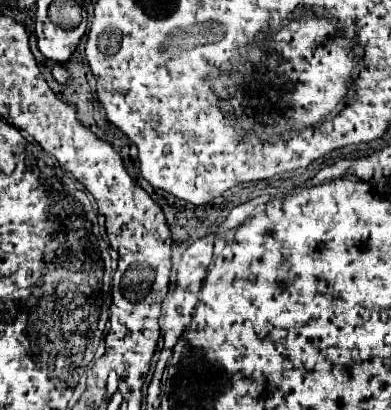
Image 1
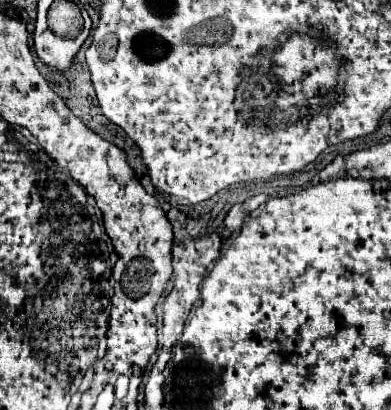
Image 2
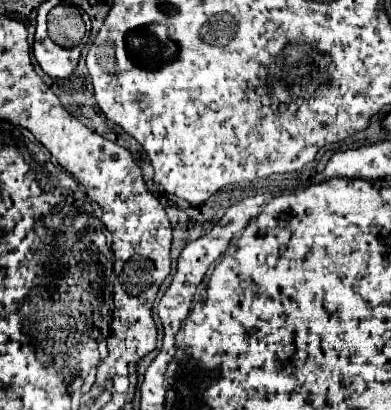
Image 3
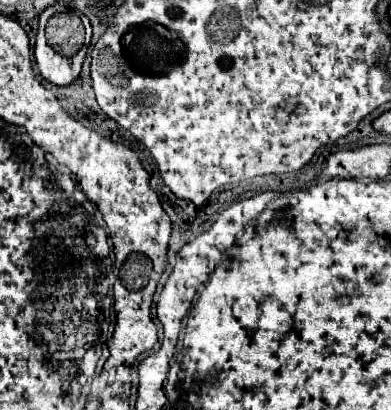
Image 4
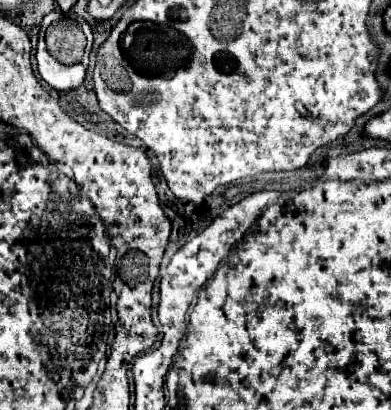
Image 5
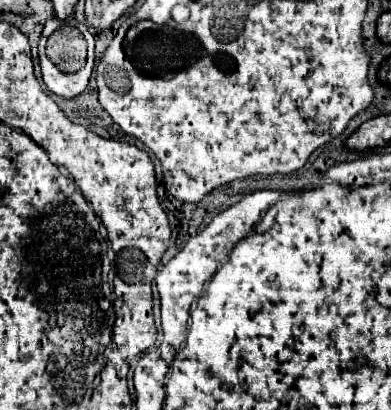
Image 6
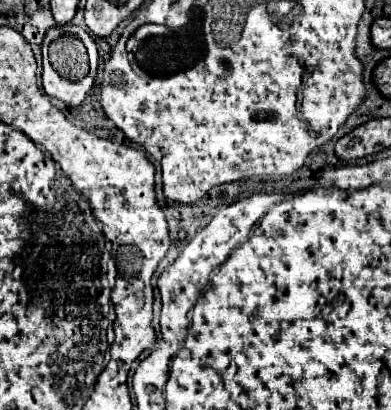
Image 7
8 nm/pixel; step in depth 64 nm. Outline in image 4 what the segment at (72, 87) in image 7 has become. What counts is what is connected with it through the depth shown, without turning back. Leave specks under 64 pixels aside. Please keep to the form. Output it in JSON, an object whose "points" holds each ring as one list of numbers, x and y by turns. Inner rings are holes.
{"points":[[40,14,40,24,38,24,38,38,36,38,36,48,34,48,34,56,36,56,36,64,40,68,40,74,54,86,68,86,72,84,82,70,82,62,86,56,86,48,82,48,76,56,72,58,64,58,60,54,56,54,44,38,44,16]]}

